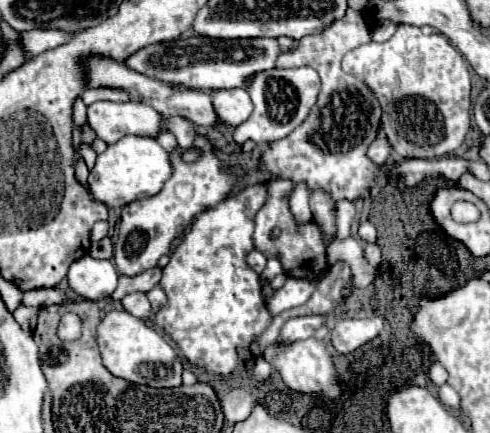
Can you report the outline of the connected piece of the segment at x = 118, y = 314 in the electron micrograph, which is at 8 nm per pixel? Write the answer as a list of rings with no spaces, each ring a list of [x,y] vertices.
[[[108,311],[98,325],[98,345],[104,367],[126,381],[142,383],[150,387],[180,387],[182,385],[182,361],[176,351],[162,339],[158,331],[148,327],[142,319],[128,315],[128,311]]]

